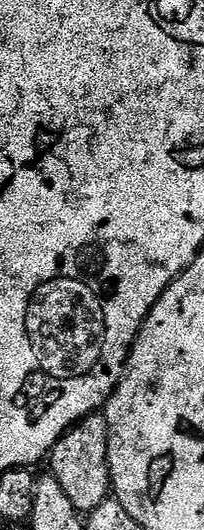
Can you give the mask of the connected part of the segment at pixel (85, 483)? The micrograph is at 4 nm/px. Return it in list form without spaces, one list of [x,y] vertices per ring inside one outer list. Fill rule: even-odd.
[[[95,414],[85,416],[79,424],[72,425],[69,430],[56,442],[48,457],[49,471],[64,486],[64,494],[68,494],[72,506],[76,506],[79,514],[89,514],[103,504],[105,500],[111,499],[112,485],[110,482],[110,463],[108,462],[108,422],[105,415]]]

